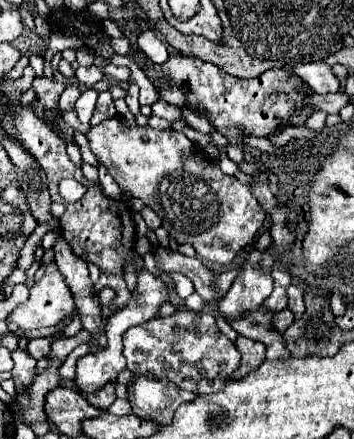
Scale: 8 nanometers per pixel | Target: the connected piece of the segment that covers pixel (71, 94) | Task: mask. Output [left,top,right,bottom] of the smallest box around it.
[58,86,80,112]

